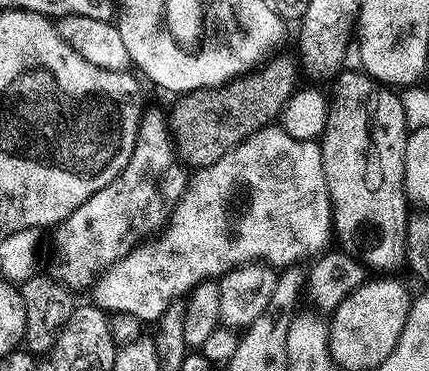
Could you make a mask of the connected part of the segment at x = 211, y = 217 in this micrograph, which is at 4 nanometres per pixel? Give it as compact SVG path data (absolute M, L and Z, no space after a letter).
M281 127L260 129L256 133L251 133L242 143L235 145L229 153L222 155L222 159L218 159L218 163L214 163L205 169L195 170L194 176L189 180L187 189L180 196L180 202L177 203L172 216L168 218L166 224L159 230L158 235L137 245L125 257L113 262L112 265L100 273L91 286L91 300L99 309L105 310L109 314L129 313L137 317L141 323L148 323L148 321L149 323L155 323L172 306L174 301L181 300L185 295L191 293L192 288L200 285L203 281L219 279L224 274L229 273L230 270L241 265L263 263L273 267L287 267L303 262L305 260L303 257L310 257L309 259L315 258L329 248L328 237L330 241L333 233L332 200L328 194L328 184L326 183L326 175L324 174L324 156L320 150L320 145L315 140L299 141L296 138L291 138Z

